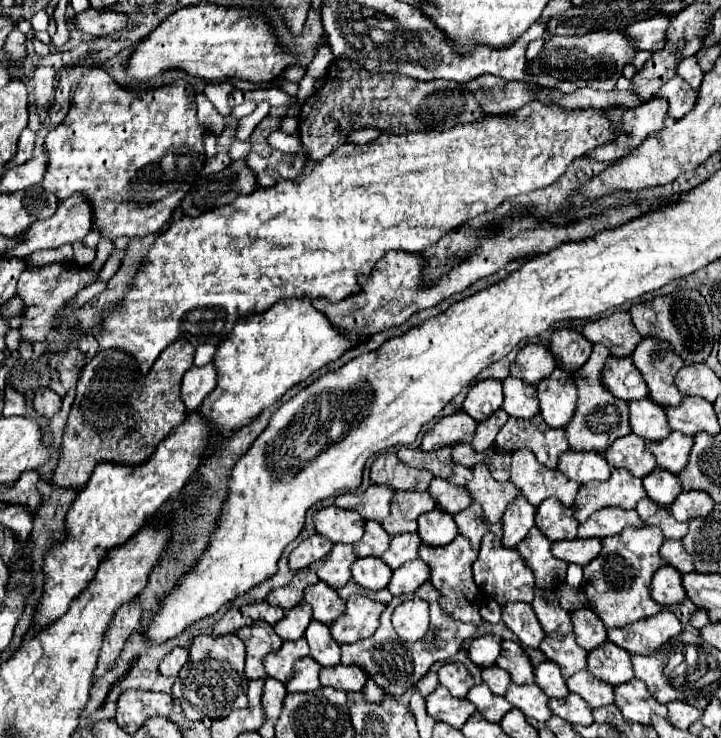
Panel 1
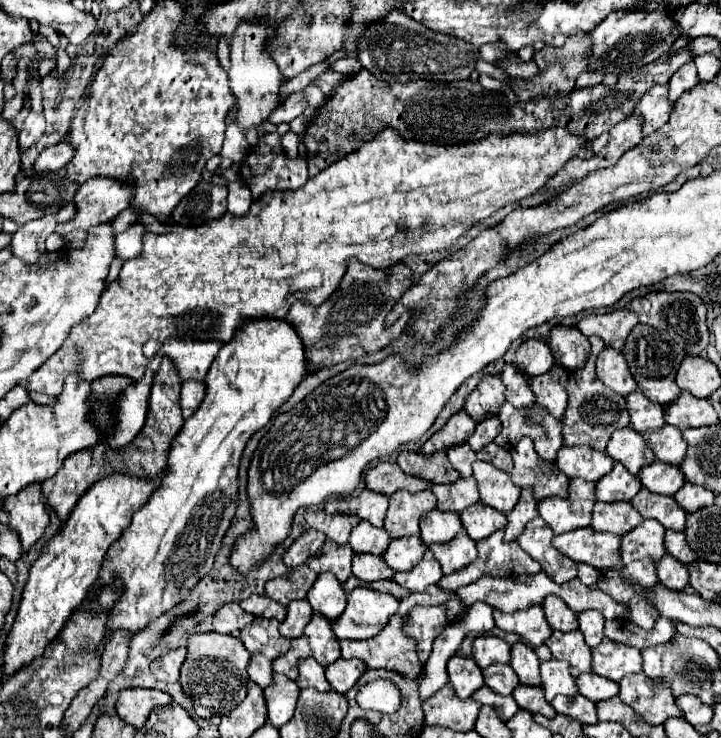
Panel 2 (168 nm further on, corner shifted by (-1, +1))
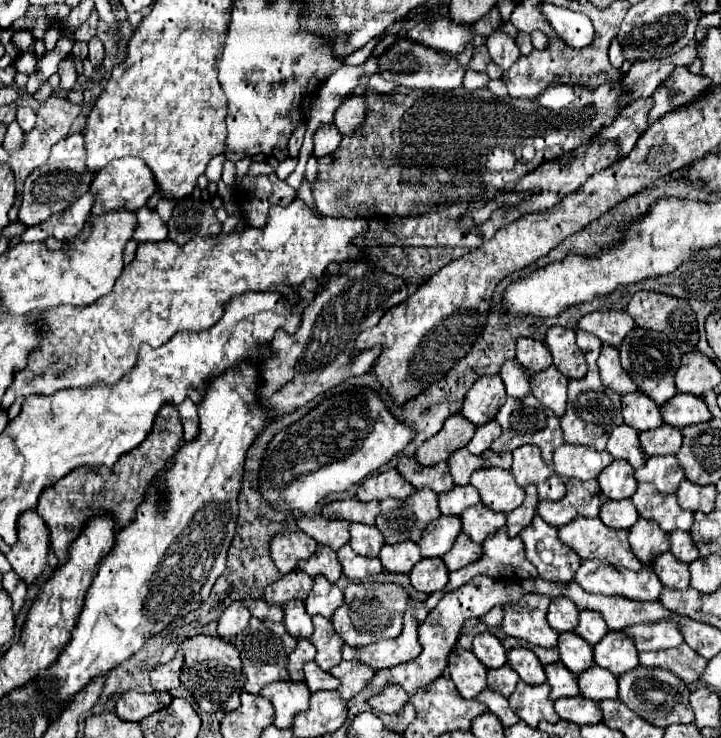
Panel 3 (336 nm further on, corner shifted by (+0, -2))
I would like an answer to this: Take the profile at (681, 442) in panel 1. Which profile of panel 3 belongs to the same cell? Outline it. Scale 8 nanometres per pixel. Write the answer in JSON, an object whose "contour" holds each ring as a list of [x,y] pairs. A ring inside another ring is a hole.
{"contour":[[[662,424],[660,428],[642,432],[640,444],[648,456],[676,454],[682,446],[682,430],[676,426],[670,426],[670,424]]]}

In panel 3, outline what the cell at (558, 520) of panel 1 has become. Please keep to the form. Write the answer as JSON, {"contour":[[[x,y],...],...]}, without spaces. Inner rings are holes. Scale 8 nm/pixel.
{"contour":[[[570,478],[566,482],[566,496],[556,502],[540,502],[538,514],[552,526],[560,528],[568,522],[572,522],[576,516],[588,516],[594,518],[600,512],[600,486],[598,480],[576,480]]]}

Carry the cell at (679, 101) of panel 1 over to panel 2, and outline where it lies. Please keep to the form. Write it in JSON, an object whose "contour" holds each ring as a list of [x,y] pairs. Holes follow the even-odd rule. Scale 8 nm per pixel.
{"contour":[[[653,85],[641,103],[637,103],[635,115],[643,115],[645,119],[645,135],[653,133],[661,125],[665,125],[673,113],[673,101],[669,101],[669,87],[667,85]]]}

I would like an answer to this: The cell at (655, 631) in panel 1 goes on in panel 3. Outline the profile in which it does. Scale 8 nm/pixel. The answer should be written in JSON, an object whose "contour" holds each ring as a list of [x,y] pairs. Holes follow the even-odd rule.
{"contour":[[[674,620],[634,624],[634,626],[624,628],[624,632],[628,632],[628,636],[632,636],[638,652],[674,648],[674,646],[680,646],[684,642],[680,626]]]}

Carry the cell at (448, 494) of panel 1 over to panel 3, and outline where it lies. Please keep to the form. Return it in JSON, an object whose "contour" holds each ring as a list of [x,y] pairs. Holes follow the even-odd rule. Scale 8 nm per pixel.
{"contour":[[[470,484],[454,486],[450,492],[438,496],[440,512],[442,514],[452,514],[452,516],[460,516],[466,508],[470,508],[470,506],[474,506],[478,502],[480,502],[480,494]]]}

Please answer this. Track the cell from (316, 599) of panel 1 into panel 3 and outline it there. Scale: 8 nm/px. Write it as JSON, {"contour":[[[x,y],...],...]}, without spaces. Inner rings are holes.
{"contour":[[[316,576],[314,578],[314,586],[306,598],[306,612],[310,616],[324,616],[324,618],[332,618],[334,610],[342,604],[344,596],[342,596],[342,590],[328,582],[326,576]]]}

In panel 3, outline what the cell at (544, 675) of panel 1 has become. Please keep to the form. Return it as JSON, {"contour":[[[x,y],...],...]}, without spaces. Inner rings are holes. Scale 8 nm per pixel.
{"contour":[[[554,662],[546,666],[546,676],[548,676],[548,684],[552,686],[552,700],[564,698],[564,696],[578,696],[578,676],[574,676],[572,672],[568,672],[568,668],[564,668],[564,664]]]}

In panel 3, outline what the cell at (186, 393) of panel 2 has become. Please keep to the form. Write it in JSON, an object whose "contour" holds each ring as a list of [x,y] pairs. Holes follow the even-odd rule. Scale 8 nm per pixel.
{"contour":[[[186,398],[180,406],[178,406],[178,414],[180,414],[180,420],[182,420],[182,426],[184,426],[184,442],[192,442],[198,434],[198,410],[196,410],[196,404]]]}

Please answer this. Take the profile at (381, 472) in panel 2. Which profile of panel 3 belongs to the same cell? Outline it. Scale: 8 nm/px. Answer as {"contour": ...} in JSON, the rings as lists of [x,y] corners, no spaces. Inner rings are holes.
{"contour":[[[396,468],[386,470],[382,474],[368,476],[366,480],[360,482],[356,498],[362,502],[368,500],[384,500],[384,498],[406,498],[414,492],[412,484],[408,484]]]}

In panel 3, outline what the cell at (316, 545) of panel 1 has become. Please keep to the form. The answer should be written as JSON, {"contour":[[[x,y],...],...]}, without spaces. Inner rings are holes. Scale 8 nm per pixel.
{"contour":[[[282,532],[270,540],[270,556],[276,560],[278,572],[288,574],[300,560],[308,560],[316,544],[318,542],[304,532]]]}

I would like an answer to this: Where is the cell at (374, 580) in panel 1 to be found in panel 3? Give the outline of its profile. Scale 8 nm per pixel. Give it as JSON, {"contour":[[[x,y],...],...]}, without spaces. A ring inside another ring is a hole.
{"contour":[[[344,544],[344,548],[340,548],[336,554],[342,564],[344,576],[348,576],[350,580],[364,580],[382,572],[382,564],[378,558],[360,556],[350,548],[350,544]]]}

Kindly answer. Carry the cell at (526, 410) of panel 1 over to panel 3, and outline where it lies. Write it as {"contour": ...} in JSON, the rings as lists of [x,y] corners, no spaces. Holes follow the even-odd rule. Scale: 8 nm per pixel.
{"contour":[[[506,360],[502,364],[502,370],[500,370],[500,378],[504,380],[506,384],[506,392],[508,396],[514,396],[514,398],[524,398],[530,394],[530,372],[516,360]]]}

